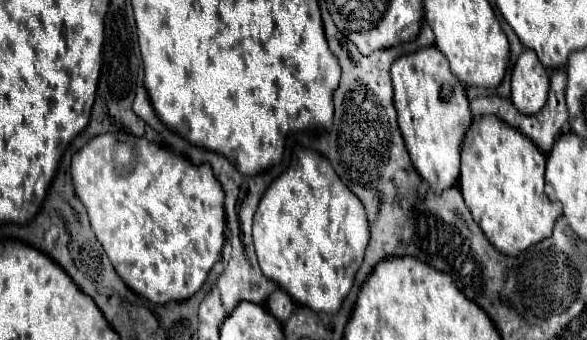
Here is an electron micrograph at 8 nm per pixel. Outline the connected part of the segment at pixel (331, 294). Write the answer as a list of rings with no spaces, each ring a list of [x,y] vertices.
[[[301,148],[293,154],[291,166],[263,194],[253,220],[253,242],[261,272],[285,290],[295,302],[315,312],[335,314],[353,286],[355,272],[363,262],[369,242],[369,222],[361,200],[341,182],[331,164],[317,152]]]

